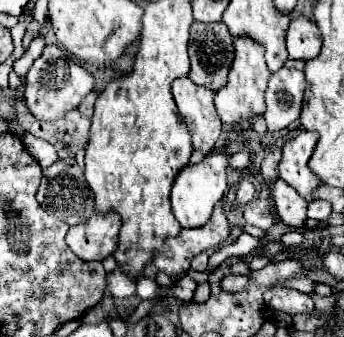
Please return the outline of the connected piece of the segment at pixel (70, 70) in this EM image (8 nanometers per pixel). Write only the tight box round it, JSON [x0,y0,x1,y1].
[24,46,94,120]

